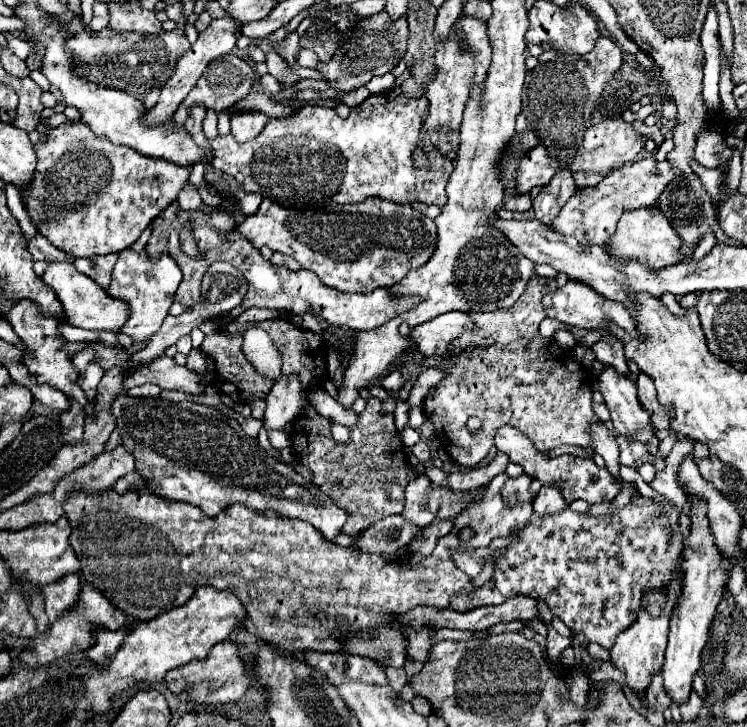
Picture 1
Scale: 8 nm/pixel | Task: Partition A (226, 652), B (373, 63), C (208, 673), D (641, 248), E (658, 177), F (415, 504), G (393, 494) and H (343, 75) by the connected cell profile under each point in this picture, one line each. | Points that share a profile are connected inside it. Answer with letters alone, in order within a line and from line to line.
A C
B H
D
E
F
G

